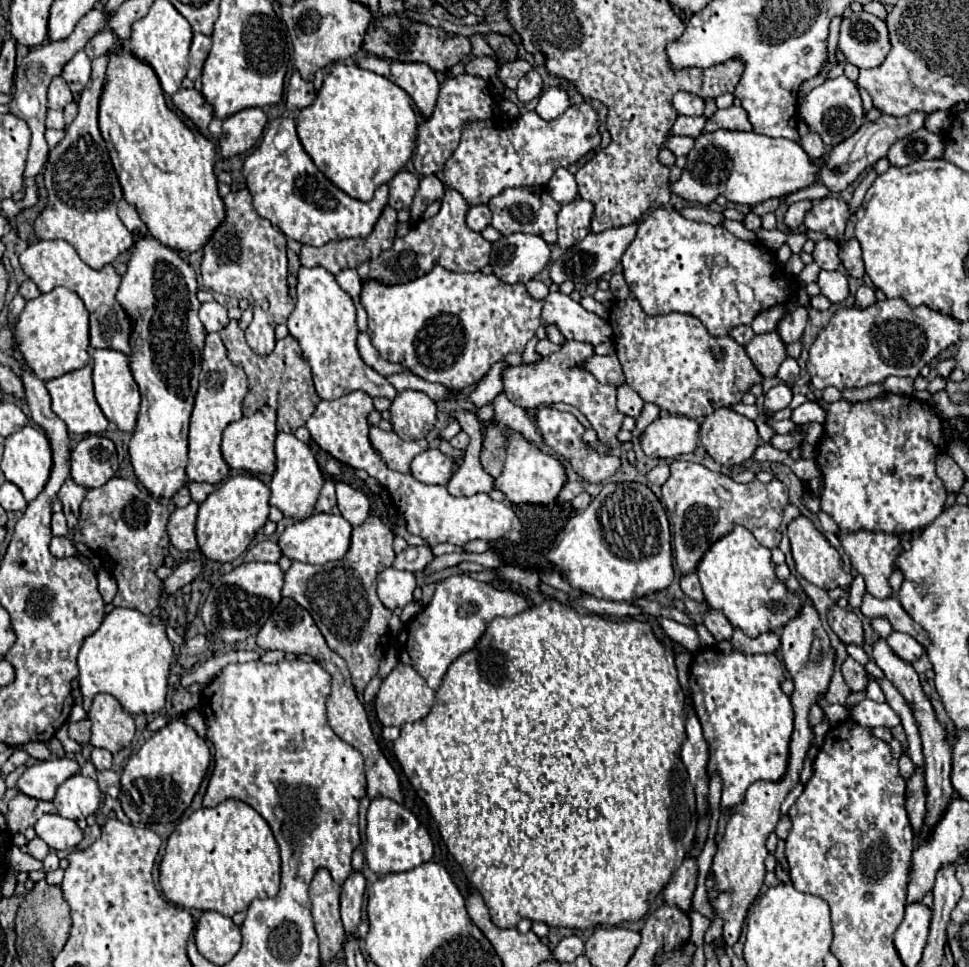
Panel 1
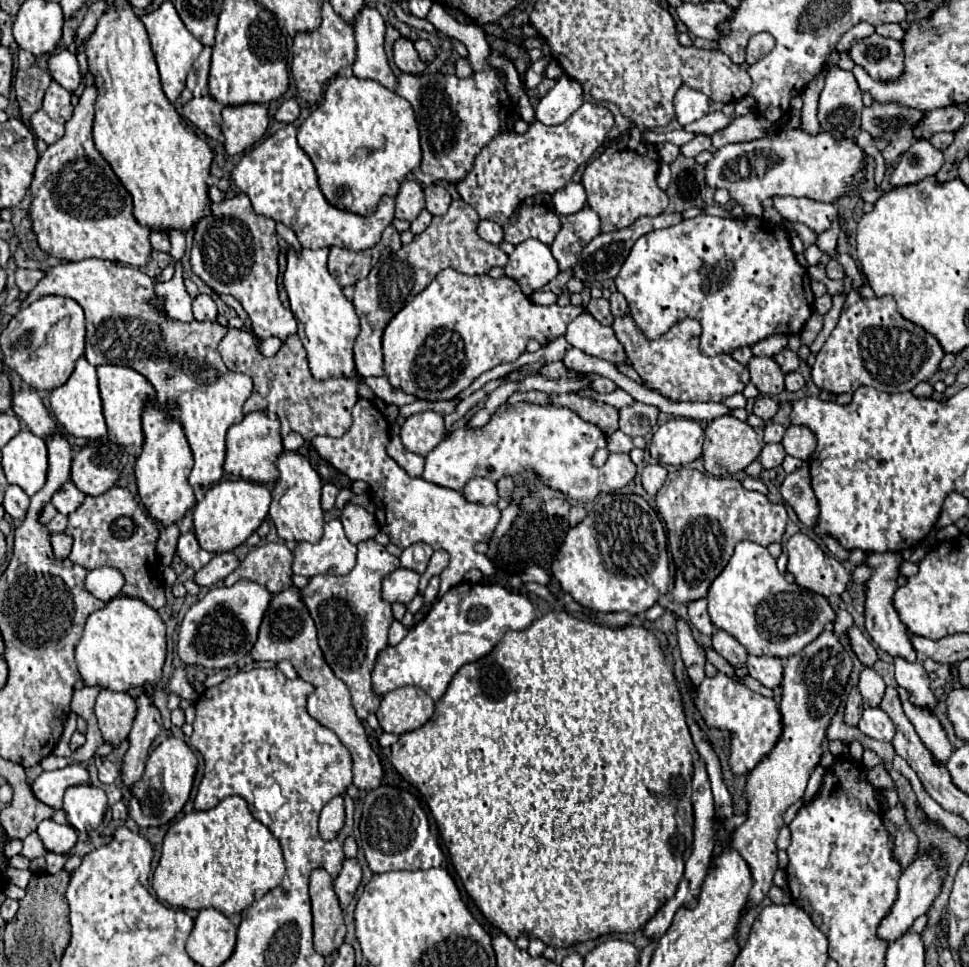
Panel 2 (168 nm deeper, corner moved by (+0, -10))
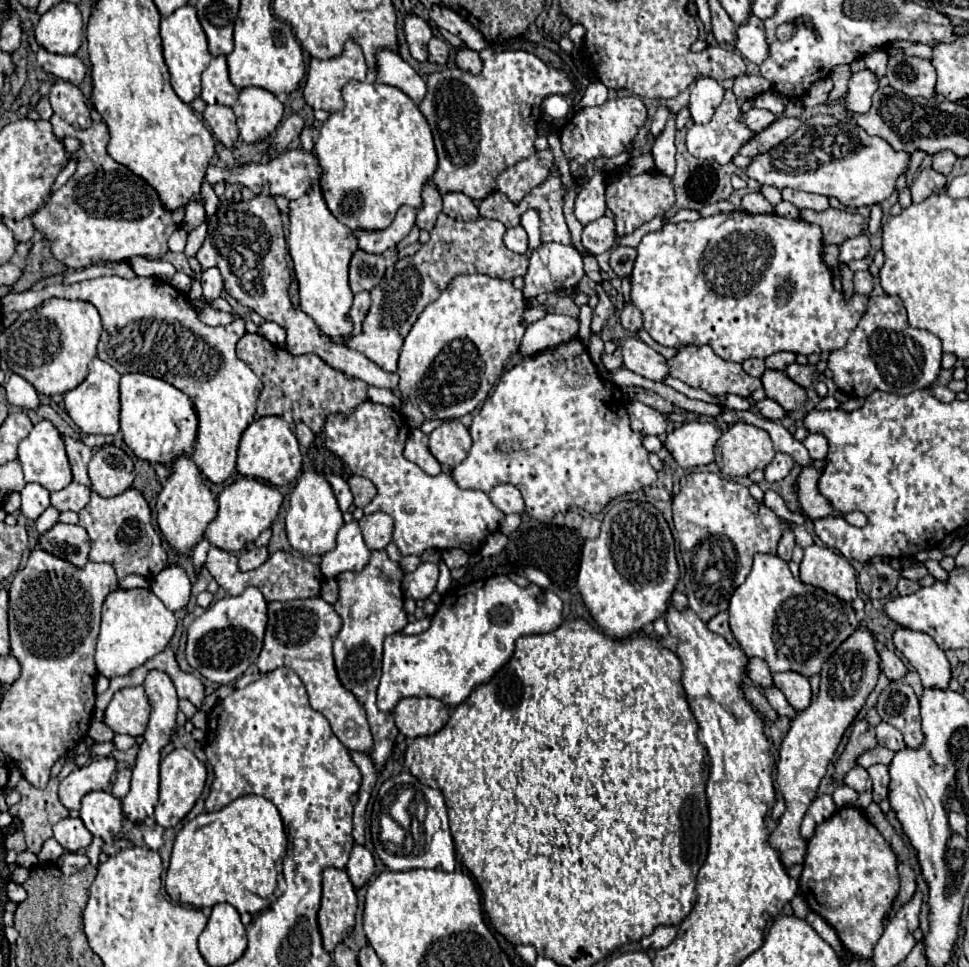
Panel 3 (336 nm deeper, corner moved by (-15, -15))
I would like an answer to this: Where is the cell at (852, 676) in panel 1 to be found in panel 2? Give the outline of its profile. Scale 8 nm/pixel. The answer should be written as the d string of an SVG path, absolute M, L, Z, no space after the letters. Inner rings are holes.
M858 687L852 689L852 693L848 695L846 699L846 711L844 711L844 723L846 725L852 725L856 727L858 721L860 721L860 715L862 715L862 697L860 697L860 691Z

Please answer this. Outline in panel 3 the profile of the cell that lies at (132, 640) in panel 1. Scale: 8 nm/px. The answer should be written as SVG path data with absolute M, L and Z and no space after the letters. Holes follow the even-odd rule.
M137 588L111 592L103 604L103 620L95 652L97 672L109 680L115 676L127 676L149 658L161 654L171 644L175 628L175 614L151 590Z

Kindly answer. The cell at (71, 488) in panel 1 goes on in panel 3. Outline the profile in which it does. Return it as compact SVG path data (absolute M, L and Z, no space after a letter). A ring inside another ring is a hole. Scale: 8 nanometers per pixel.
M71 482L67 488L51 494L51 506L55 506L59 512L63 512L63 510L79 512L87 506L89 498L91 498L91 488Z

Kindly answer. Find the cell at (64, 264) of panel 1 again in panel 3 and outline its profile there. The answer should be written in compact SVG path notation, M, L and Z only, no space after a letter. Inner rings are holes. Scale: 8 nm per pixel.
M101 276L93 280L83 280L77 284L51 284L45 286L43 290L29 290L23 294L7 294L1 300L3 312L25 312L33 310L39 304L43 304L49 298L65 298L65 300L85 300L91 302L103 320L103 332L99 340L99 358L107 364L111 364L119 374L129 374L129 372L141 372L149 374L155 378L161 378L169 382L171 386L179 388L185 392L195 408L199 428L197 428L197 438L193 444L193 454L191 458L195 460L197 468L213 482L213 484L223 484L235 470L237 462L237 446L241 440L241 434L245 428L255 420L255 404L259 398L259 392L263 388L261 380L255 376L255 372L237 358L235 354L235 344L237 340L245 334L245 320L235 318L227 326L205 326L199 322L197 312L189 306L187 298L177 292L169 282L161 282L155 278L119 278L119 276Z

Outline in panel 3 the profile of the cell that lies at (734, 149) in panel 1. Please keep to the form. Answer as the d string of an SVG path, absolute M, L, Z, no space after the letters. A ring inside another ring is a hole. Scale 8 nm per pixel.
M815 116L783 140L779 148L771 148L771 152L751 158L745 176L779 190L793 188L837 198L843 206L855 210L887 200L895 190L897 176L907 168L909 154L895 152L883 138L869 136L855 122L841 122L833 116Z

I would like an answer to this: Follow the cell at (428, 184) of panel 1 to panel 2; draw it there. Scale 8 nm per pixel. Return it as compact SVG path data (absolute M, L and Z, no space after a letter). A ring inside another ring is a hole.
M430 185L424 189L424 193L426 193L426 209L432 215L444 215L448 211L452 197L442 185Z

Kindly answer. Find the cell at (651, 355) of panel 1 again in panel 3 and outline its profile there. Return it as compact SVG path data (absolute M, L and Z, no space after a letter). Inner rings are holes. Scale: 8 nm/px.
M679 346L677 354L667 360L667 366L669 366L669 376L679 378L681 382L685 382L693 388L701 388L701 390L709 392L711 396L737 394L741 398L749 398L757 388L761 388L759 378L753 378L747 372L743 372L739 362L727 362L727 360L715 356L715 352L709 346Z

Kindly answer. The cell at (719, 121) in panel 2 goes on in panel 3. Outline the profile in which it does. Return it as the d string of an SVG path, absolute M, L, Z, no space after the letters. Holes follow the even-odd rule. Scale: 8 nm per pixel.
M751 108L749 112L743 114L743 124L747 124L747 128L751 128L753 132L761 132L773 120L775 120L775 114L767 112L767 110L759 110L759 108Z

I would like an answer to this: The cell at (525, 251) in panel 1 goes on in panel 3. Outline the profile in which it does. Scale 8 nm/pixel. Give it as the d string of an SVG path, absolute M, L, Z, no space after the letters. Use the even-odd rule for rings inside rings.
M549 242L541 244L541 248L549 250L547 260L541 260L539 250L535 250L529 258L529 270L525 274L523 292L527 298L537 298L545 292L555 292L561 288L577 286L583 278L583 258L573 246Z

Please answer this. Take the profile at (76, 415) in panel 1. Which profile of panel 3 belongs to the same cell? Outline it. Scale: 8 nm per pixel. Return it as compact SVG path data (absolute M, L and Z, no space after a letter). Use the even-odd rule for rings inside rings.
M93 358L87 378L65 394L65 410L83 434L117 434L119 432L119 372L107 362Z

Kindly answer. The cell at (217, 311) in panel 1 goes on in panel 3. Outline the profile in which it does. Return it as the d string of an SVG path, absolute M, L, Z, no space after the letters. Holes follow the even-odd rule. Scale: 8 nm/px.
M217 268L205 270L203 276L201 276L201 284L203 284L203 302L211 304L213 300L217 300L221 296L223 278L221 278L221 274L219 274Z

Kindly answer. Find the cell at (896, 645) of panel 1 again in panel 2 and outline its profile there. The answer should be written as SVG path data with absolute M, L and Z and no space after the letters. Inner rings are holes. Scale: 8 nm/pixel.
M900 657L894 659L894 665L896 665L896 681L902 689L910 693L910 703L920 709L934 711L938 699L930 689L930 679L924 667L920 663L908 663Z

